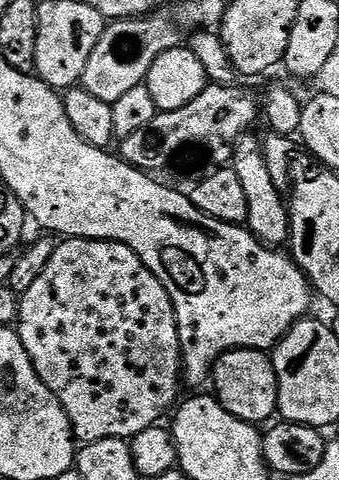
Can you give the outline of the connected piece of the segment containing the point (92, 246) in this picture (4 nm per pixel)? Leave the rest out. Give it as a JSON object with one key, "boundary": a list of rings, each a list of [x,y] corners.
{"boundary":[[[68,238],[57,243],[54,258],[46,262],[46,270],[42,270],[42,274],[38,274],[38,279],[31,284],[30,290],[26,290],[20,296],[18,331],[22,346],[26,346],[26,354],[30,354],[30,362],[38,378],[42,378],[42,382],[46,382],[54,398],[62,402],[72,423],[72,434],[81,445],[98,442],[102,438],[128,440],[137,436],[142,430],[159,425],[163,421],[160,419],[167,414],[168,407],[170,407],[170,412],[173,405],[177,403],[176,391],[182,388],[182,365],[180,339],[172,299],[170,294],[166,294],[166,286],[162,286],[162,282],[154,278],[154,274],[144,265],[142,258],[138,258],[138,254],[130,250],[130,246],[118,244],[115,240],[81,240],[79,238]]]}

